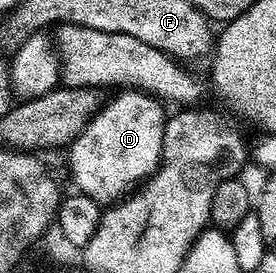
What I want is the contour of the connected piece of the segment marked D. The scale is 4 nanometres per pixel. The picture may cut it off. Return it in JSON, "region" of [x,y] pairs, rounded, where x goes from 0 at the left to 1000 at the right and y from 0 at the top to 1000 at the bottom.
{"region":[[[438,330],[409,370],[351,399],[322,458],[246,531],[250,630],[264,641],[264,674],[297,718],[326,718],[348,747],[406,751],[464,722],[514,667],[569,626],[583,593],[583,538],[605,410],[594,410],[587,370],[493,330]]]}

